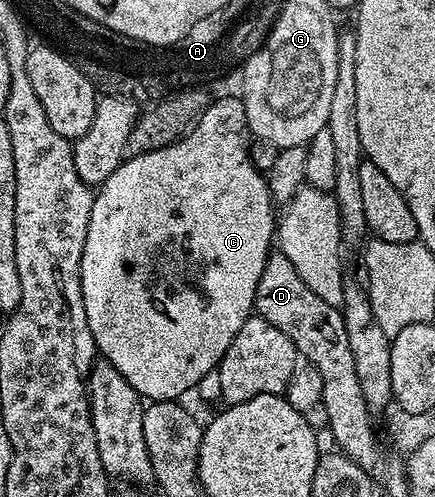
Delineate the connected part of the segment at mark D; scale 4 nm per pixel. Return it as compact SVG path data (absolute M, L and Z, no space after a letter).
M280 250L269 253L269 261L263 266L263 274L259 278L253 306L256 315L271 322L271 326L283 330L283 334L291 338L298 352L302 348L351 348L342 309L319 298L318 294L303 282L295 266Z

